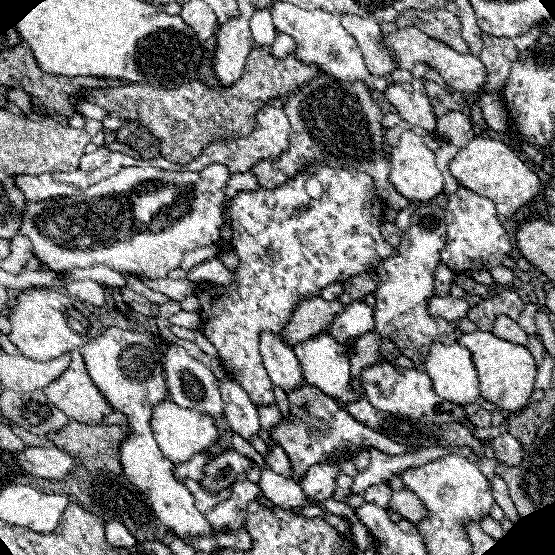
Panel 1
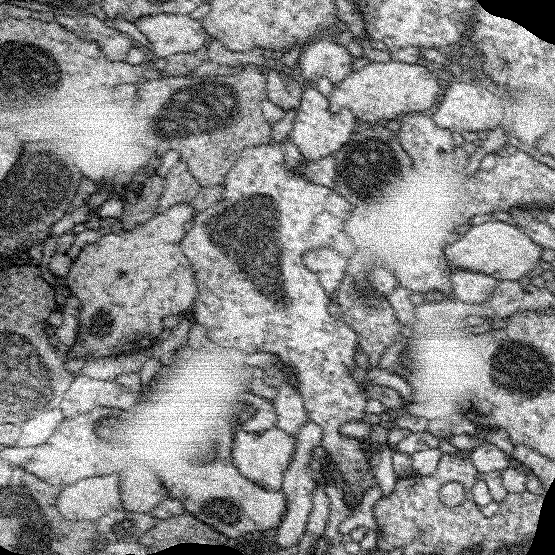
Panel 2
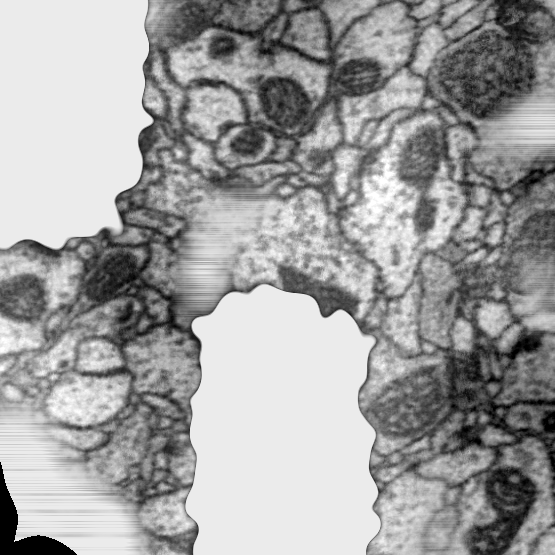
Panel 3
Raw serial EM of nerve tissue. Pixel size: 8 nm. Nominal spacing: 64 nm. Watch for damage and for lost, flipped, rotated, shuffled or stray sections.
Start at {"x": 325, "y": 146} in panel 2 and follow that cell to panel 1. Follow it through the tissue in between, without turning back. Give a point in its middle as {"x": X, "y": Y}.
{"x": 415, "y": 173}

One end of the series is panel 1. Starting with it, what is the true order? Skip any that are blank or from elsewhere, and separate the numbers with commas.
1, 3, 2

